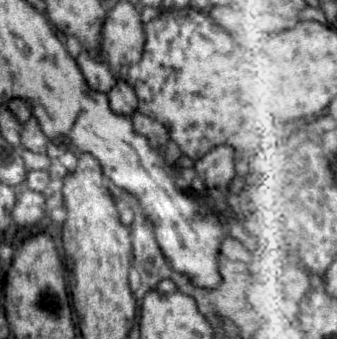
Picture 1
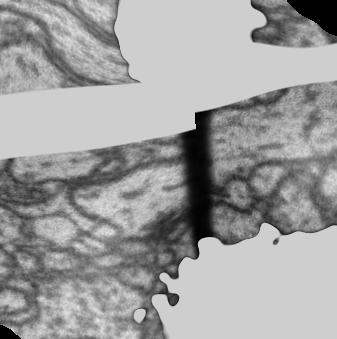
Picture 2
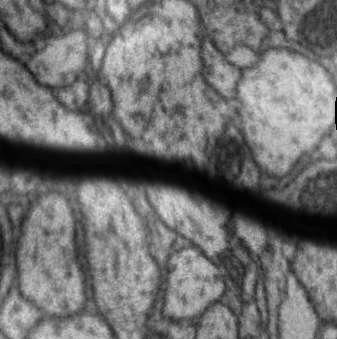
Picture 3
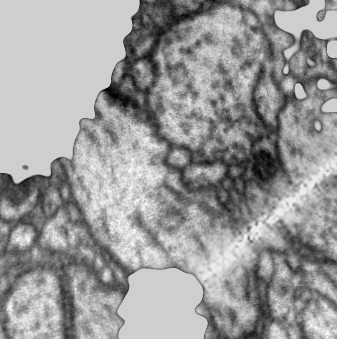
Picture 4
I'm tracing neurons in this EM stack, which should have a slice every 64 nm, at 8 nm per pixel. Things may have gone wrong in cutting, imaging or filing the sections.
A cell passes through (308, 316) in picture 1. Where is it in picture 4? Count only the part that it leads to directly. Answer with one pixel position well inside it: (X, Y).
(325, 328)

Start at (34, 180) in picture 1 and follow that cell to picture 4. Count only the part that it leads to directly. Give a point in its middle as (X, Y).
(51, 200)

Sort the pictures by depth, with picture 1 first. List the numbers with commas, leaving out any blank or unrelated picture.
1, 2, 3, 4

